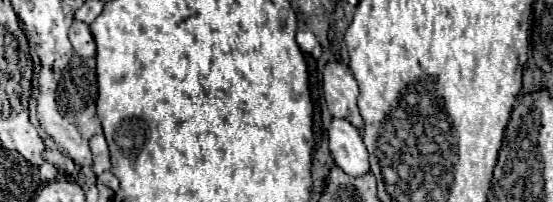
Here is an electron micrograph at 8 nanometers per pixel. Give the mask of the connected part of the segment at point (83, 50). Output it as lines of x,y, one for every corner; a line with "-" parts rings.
73,21
69,29
69,41
77,55
81,57
95,57
95,39
91,35
91,29
83,21

